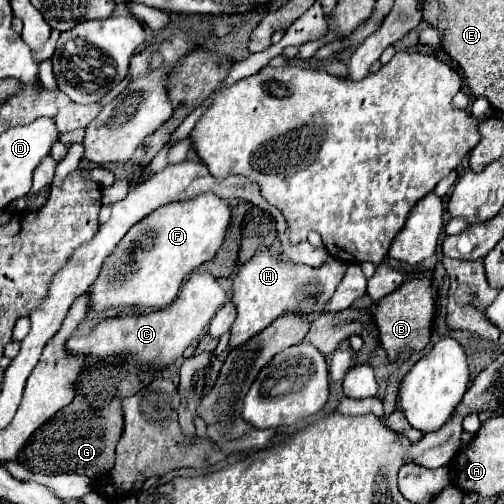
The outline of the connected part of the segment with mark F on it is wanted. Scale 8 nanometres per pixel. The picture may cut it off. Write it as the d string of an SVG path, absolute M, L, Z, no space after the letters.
M199 194L189 202L169 202L145 216L117 244L105 260L97 282L89 288L91 310L107 312L127 306L165 308L181 288L181 282L203 262L215 258L231 220L231 208L217 194Z

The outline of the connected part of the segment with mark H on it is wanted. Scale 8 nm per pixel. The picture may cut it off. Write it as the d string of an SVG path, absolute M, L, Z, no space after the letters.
M277 250L257 252L251 260L239 266L239 272L233 280L233 304L237 306L237 318L231 326L233 348L247 342L251 336L259 334L265 326L269 326L279 314L289 310L313 314L313 320L321 314L323 304L333 296L337 284L345 274L345 266L341 260L329 258L329 264L321 268L309 268L305 264L287 262L287 258Z

